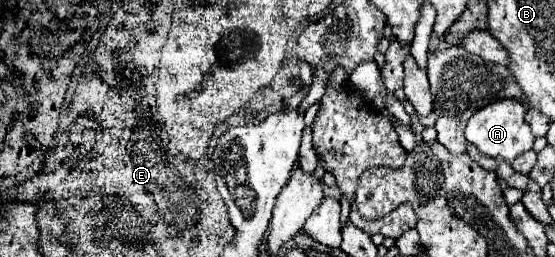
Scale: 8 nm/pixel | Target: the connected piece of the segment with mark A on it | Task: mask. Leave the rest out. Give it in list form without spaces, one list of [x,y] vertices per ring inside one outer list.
[[[497,100],[475,112],[465,128],[467,142],[475,144],[481,154],[489,158],[503,158],[507,162],[513,162],[517,156],[533,148],[535,136],[531,132],[531,126],[525,122],[527,108],[519,100]]]

